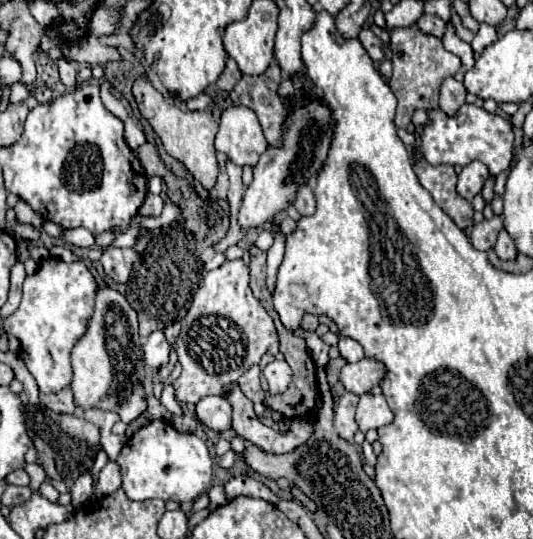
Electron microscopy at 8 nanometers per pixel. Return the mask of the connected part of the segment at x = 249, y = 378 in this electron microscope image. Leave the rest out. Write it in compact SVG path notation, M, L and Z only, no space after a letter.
M253 365L253 367L251 367L247 373L243 373L243 377L239 379L239 387L241 387L241 391L243 391L253 403L263 401L263 397L265 397L263 389L259 387L259 375L261 375L259 365Z

